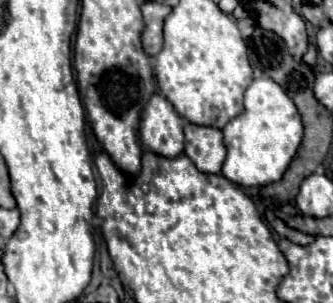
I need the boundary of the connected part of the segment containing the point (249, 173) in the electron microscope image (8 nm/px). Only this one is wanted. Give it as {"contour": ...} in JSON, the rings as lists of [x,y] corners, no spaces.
{"contour":[[[269,76],[255,78],[245,92],[245,112],[223,128],[227,158],[223,176],[239,186],[265,186],[281,180],[303,138],[303,122],[287,92]]]}

